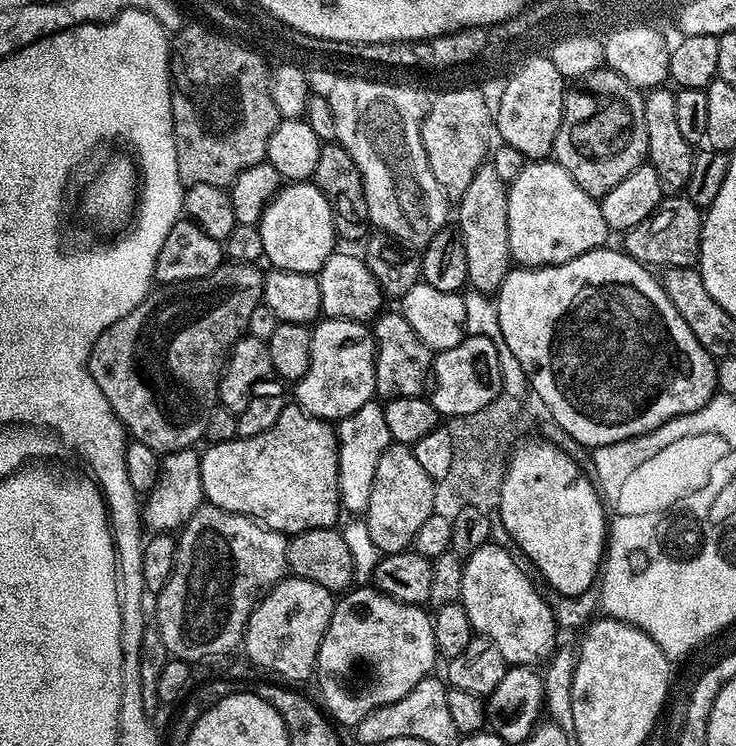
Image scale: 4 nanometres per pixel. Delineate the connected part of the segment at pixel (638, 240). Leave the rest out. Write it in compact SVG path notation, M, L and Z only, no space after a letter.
M668 194L661 199L652 215L642 218L638 226L623 233L623 251L632 256L640 264L653 266L660 264L664 268L690 268L697 263L700 254L701 209L690 202L687 195Z

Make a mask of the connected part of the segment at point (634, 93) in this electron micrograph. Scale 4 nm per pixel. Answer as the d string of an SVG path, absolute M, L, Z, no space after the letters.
M601 66L590 74L579 77L576 84L564 93L564 113L560 119L558 132L554 138L552 156L574 178L574 182L586 194L597 198L605 196L630 170L634 170L648 155L646 142L646 122L644 121L644 97L641 89L626 82L607 66Z

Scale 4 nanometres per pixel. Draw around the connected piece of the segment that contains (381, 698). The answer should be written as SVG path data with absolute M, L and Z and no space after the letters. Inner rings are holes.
M372 586L353 587L336 600L330 626L318 650L314 680L315 683L320 683L320 692L324 695L323 707L327 715L337 725L354 726L383 704L406 698L406 694L410 694L410 690L414 690L414 686L418 686L418 682L422 682L425 676L433 671L432 667L435 666L436 660L438 661L438 653L434 642L432 618L424 611L421 605L403 604L382 595Z

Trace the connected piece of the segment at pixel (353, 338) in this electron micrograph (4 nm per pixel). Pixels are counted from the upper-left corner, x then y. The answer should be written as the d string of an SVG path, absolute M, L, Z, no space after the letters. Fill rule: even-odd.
M324 318L312 328L310 366L301 380L295 381L295 403L319 420L345 420L358 406L376 396L376 340L367 323L358 320Z

